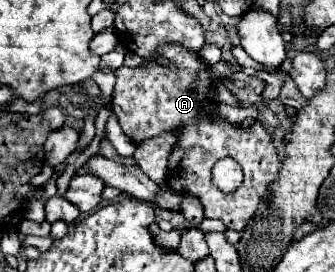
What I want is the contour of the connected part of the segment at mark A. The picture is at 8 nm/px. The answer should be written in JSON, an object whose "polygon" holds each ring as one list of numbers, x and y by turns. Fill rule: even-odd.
{"polygon":[[163,43,157,47,157,55,171,59,171,67,163,67,157,61,157,57,153,57,143,59,139,67,123,65,115,71,117,83,111,103,113,111,117,113,119,125,135,145,139,145,145,139,157,137,163,131,175,133,177,143,169,155,167,171,169,189,173,189,179,195,191,195,201,199,205,207,205,217,221,219,227,229,243,231,249,219,255,215,257,207,269,195,269,185,279,179,281,157,273,143,273,131,259,121,245,129,213,115,215,99,211,95,211,89,217,85,233,89,233,81,213,81,211,67,201,59,197,51,185,49,179,43],[223,157,233,157,245,173,241,187,233,193,219,191,211,181,211,169]]}

